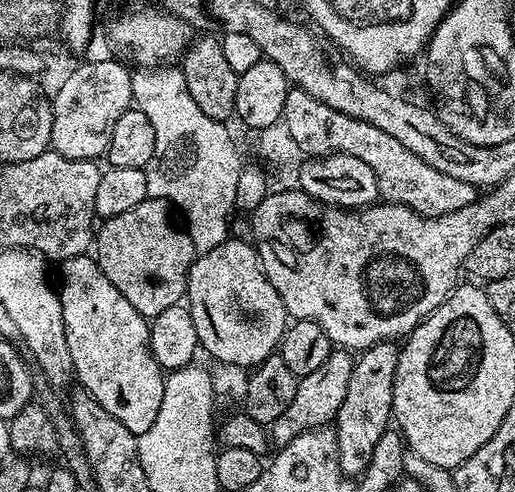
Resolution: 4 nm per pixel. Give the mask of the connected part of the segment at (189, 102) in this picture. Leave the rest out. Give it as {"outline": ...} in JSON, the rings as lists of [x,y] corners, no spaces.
{"outline":[[[165,65],[162,67],[154,68],[137,68],[132,74],[132,100],[135,108],[144,113],[149,118],[150,125],[154,130],[154,154],[148,162],[146,171],[146,183],[147,183],[147,195],[151,199],[164,199],[174,206],[179,212],[182,211],[186,224],[184,224],[185,230],[188,236],[191,237],[192,244],[194,245],[197,254],[204,254],[210,252],[215,246],[220,245],[229,238],[231,230],[231,221],[236,211],[236,199],[237,199],[237,187],[238,187],[238,175],[243,167],[242,160],[238,155],[237,144],[233,141],[232,137],[228,133],[225,124],[221,120],[216,120],[206,116],[206,113],[202,112],[194,102],[194,97],[191,96],[190,91],[186,89],[186,81],[183,70],[174,65]]]}

